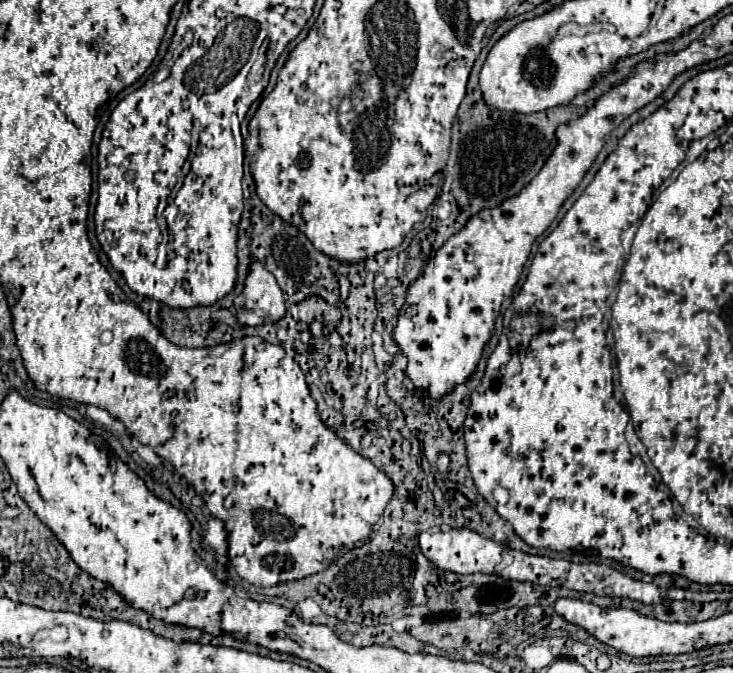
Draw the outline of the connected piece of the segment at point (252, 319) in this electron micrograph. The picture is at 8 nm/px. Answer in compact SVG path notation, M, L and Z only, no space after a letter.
M259 261L249 263L245 287L233 303L237 309L237 321L241 325L277 323L287 315L281 287Z

